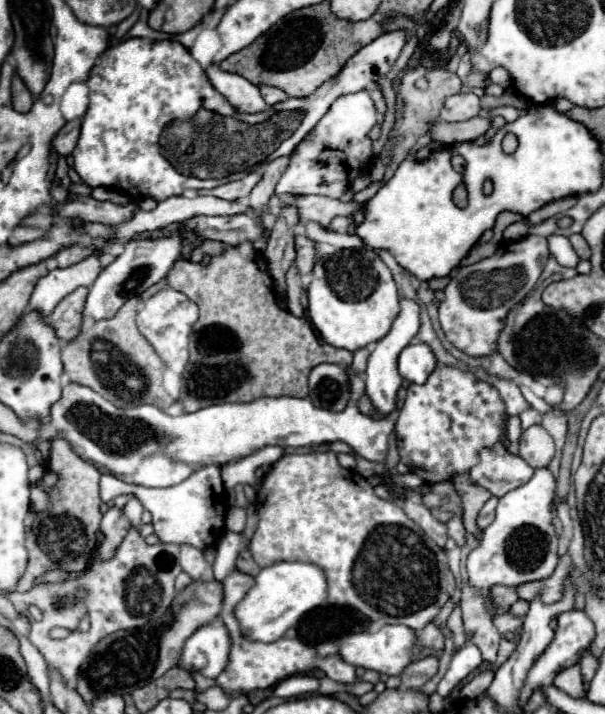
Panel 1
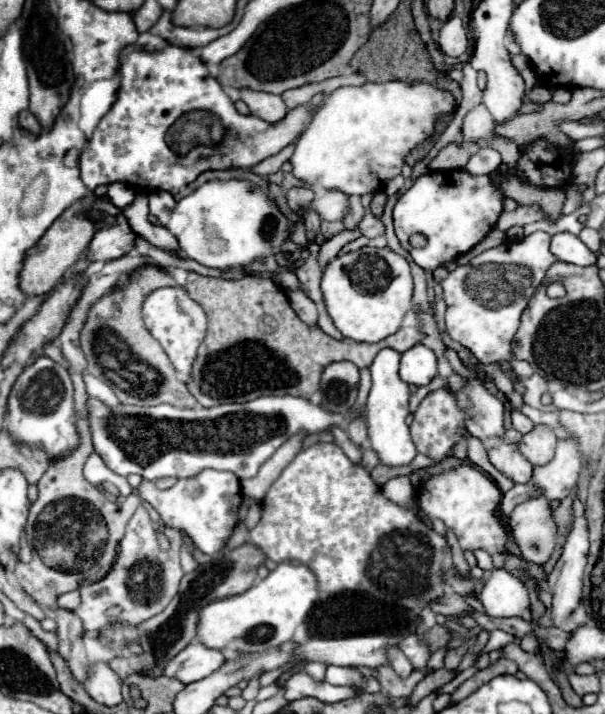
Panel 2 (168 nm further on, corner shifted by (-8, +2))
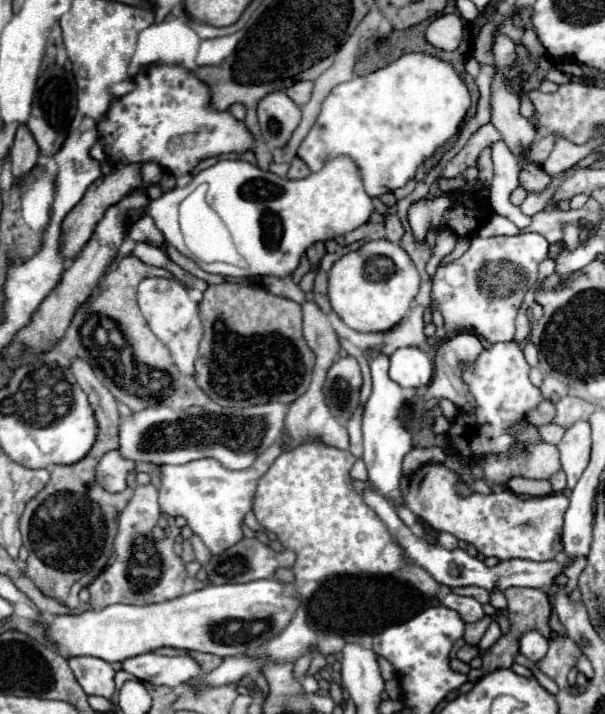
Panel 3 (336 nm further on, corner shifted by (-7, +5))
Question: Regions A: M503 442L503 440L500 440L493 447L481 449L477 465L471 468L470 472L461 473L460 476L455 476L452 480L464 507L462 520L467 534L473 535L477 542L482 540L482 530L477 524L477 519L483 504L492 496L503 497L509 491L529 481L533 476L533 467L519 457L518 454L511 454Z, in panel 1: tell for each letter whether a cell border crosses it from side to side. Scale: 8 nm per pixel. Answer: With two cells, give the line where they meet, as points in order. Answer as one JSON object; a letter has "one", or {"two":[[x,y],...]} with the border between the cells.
{"A":{"two":[[470,472],[469,479],[473,483],[486,488],[492,495]]}}

